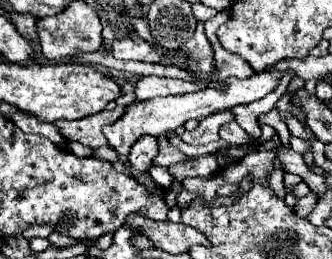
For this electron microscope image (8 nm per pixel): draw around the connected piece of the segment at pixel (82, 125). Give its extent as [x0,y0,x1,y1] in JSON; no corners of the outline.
[56,106,126,148]

